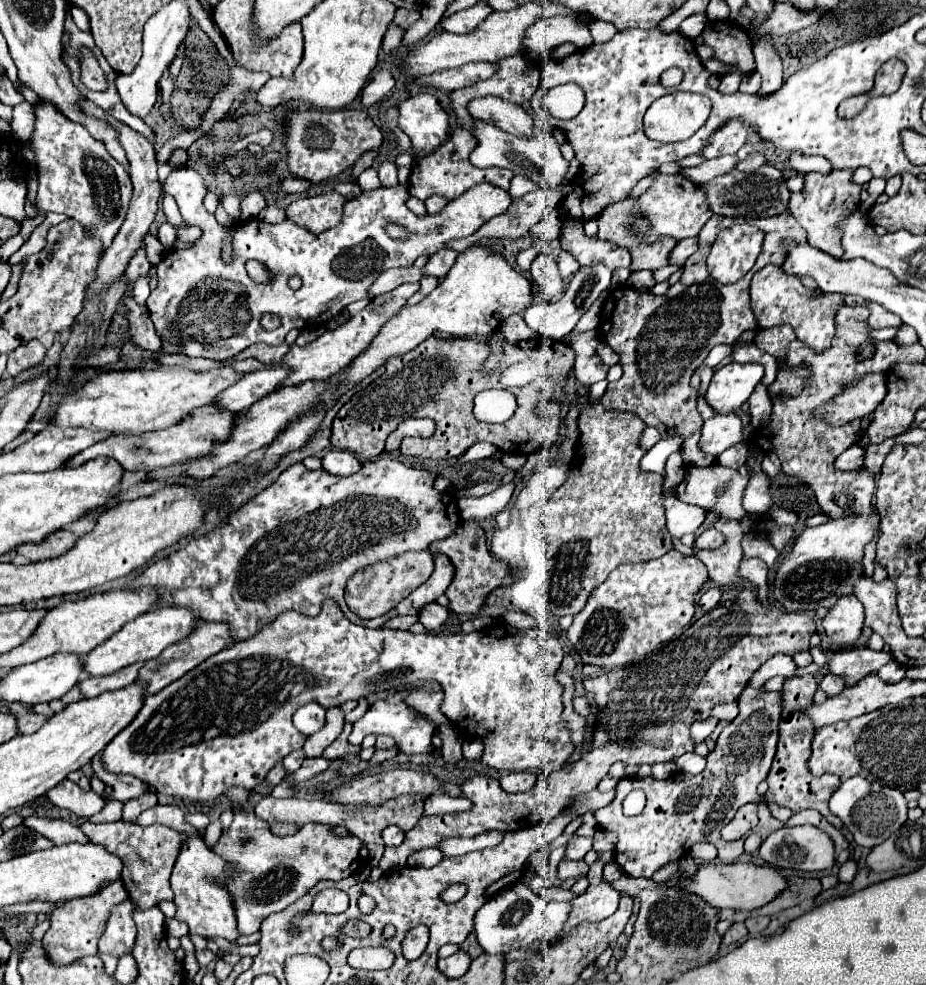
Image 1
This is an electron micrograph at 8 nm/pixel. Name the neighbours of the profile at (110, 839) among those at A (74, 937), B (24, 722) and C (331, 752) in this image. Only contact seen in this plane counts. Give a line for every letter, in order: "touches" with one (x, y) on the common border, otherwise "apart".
A: touches (125, 887)
B: apart
C: apart

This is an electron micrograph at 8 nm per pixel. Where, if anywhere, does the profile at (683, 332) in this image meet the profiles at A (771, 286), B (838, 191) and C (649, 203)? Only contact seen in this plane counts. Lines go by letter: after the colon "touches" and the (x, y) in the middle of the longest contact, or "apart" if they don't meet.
A: touches (749, 291)
B: touches (798, 224)
C: touches (704, 225)

